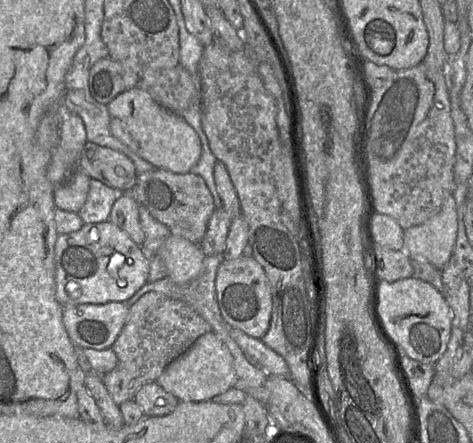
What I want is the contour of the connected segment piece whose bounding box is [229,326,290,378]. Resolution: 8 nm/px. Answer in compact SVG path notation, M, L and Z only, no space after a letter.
M229 326L229 333L244 353L254 357L268 374L290 378L290 369L286 360L266 346L261 339L249 336L242 330Z

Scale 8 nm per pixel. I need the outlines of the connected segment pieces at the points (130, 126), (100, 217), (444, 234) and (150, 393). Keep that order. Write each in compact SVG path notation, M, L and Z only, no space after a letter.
M139 87L126 90L115 97L107 108L112 135L156 168L184 174L198 163L202 146L195 130L181 115L156 103L146 91Z
M91 179L87 201L78 215L85 224L109 221L115 201L123 194L99 180Z
M450 193L438 213L423 224L404 230L403 250L410 259L424 260L442 270L453 254L457 227L456 202Z
M157 381L143 385L134 396L145 416L165 416L175 410L179 399L161 387Z

